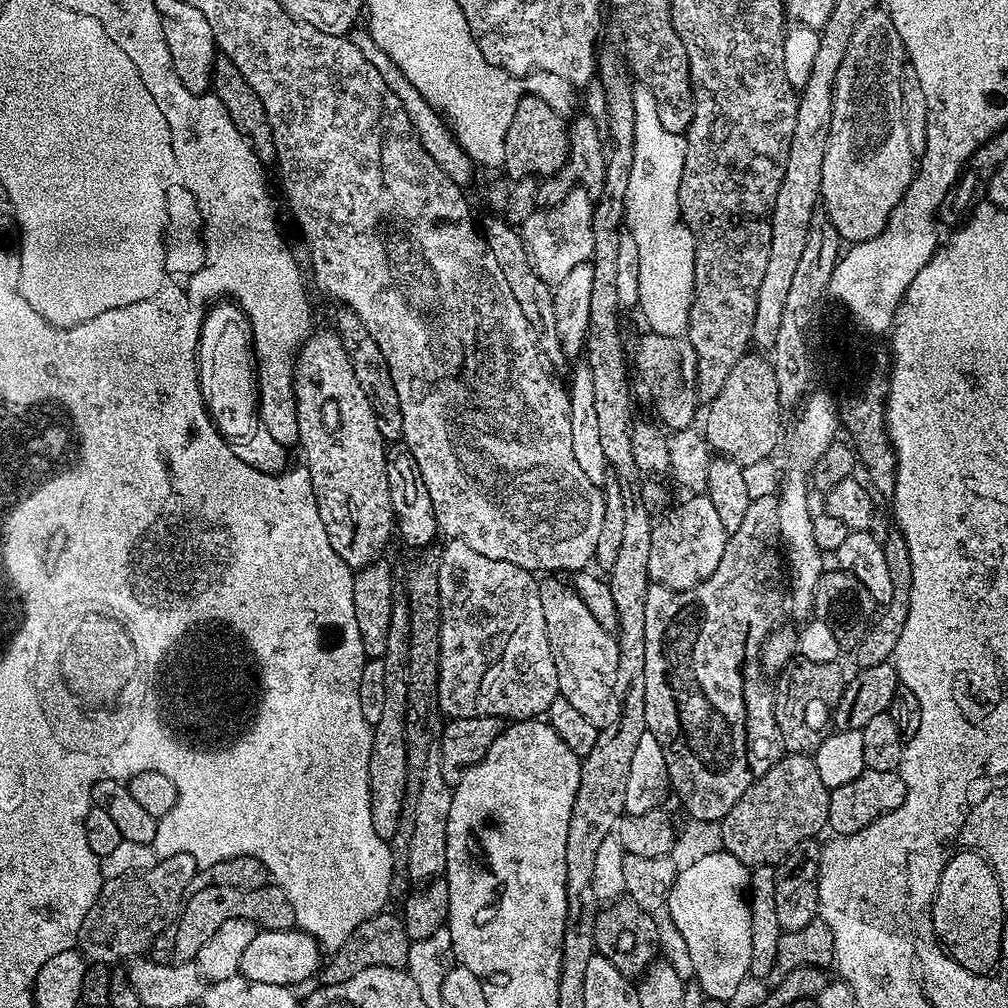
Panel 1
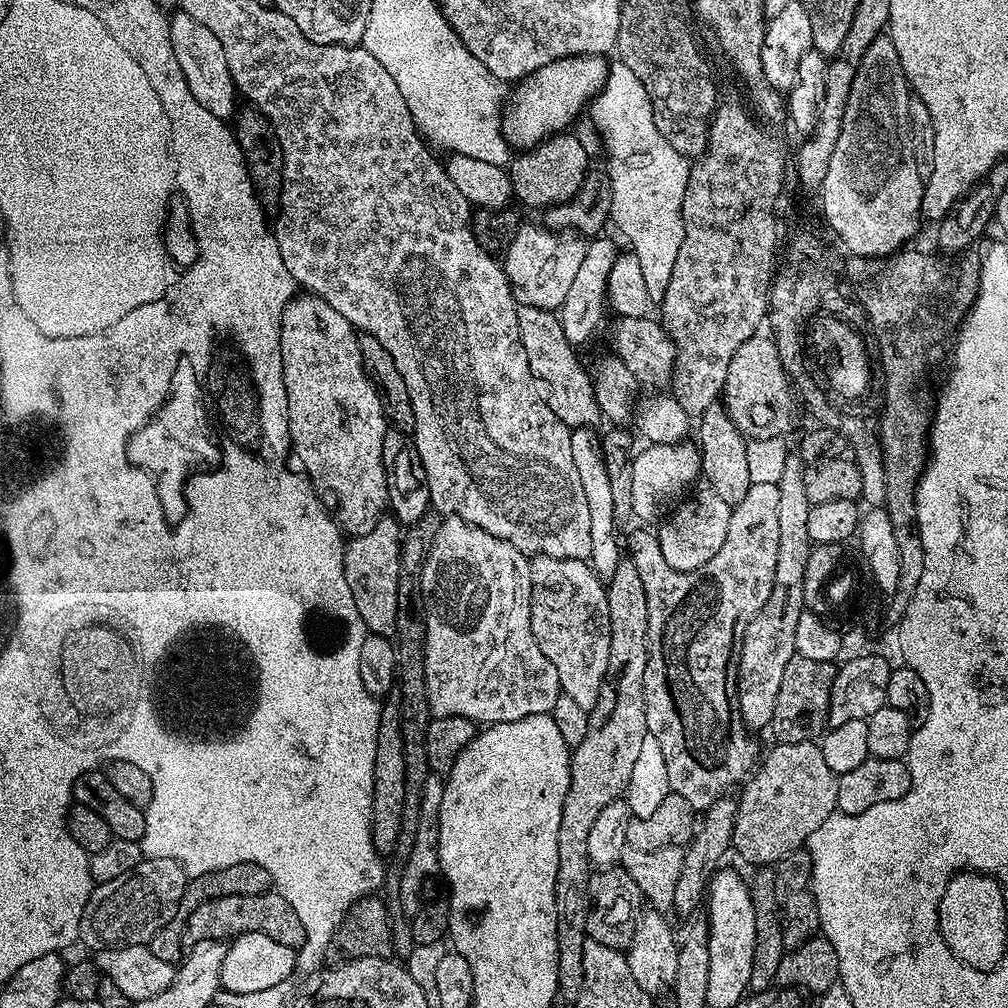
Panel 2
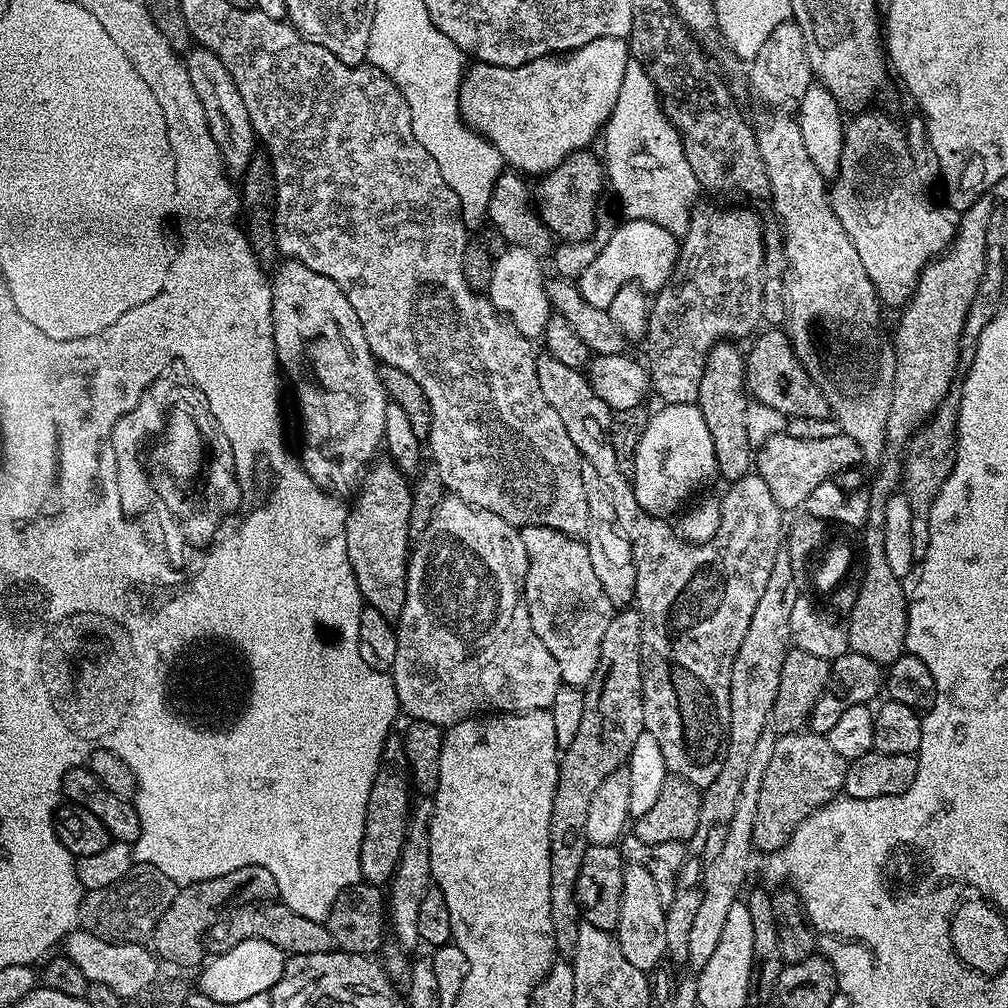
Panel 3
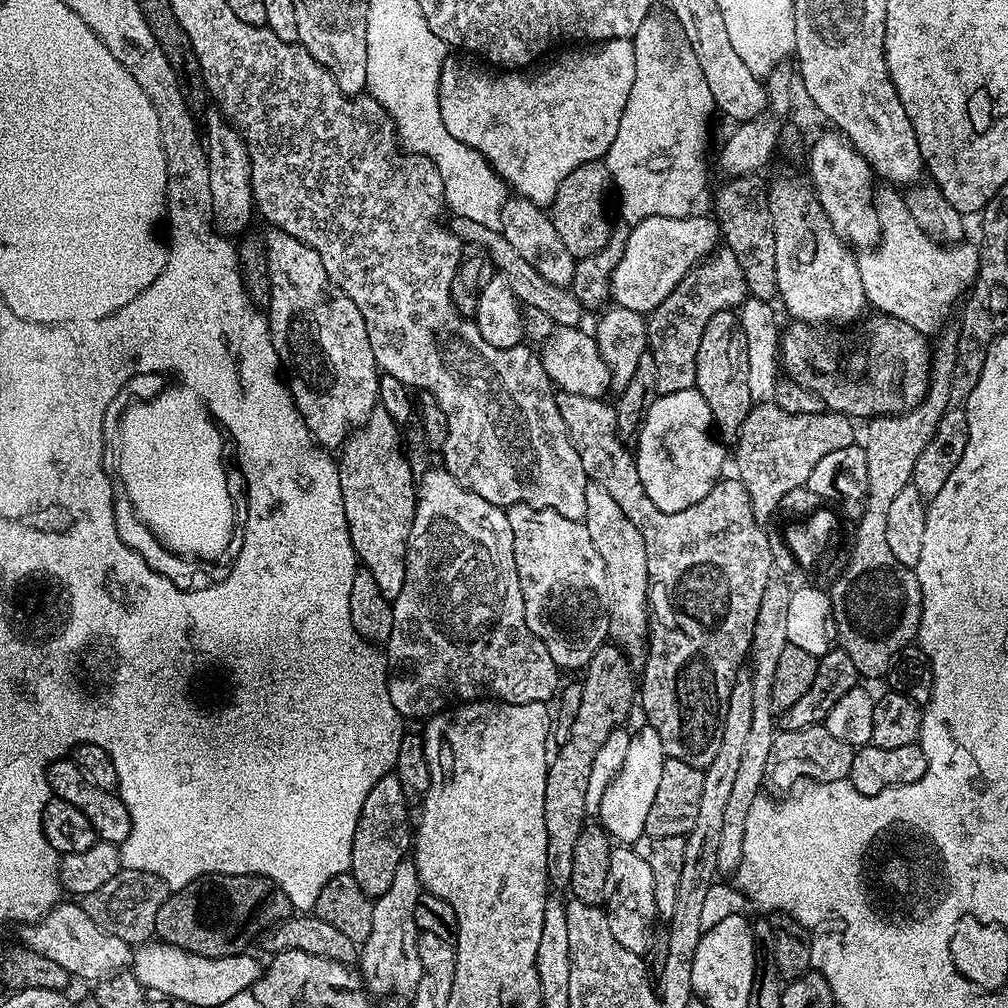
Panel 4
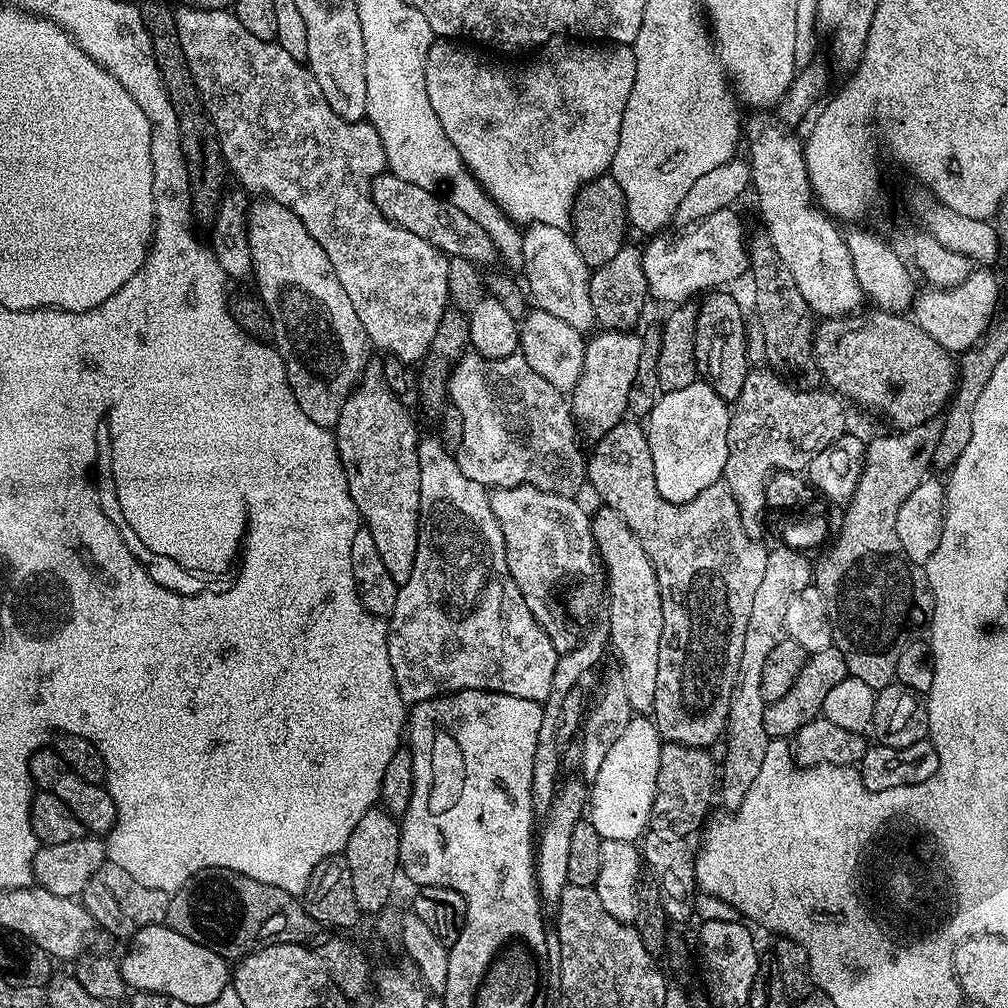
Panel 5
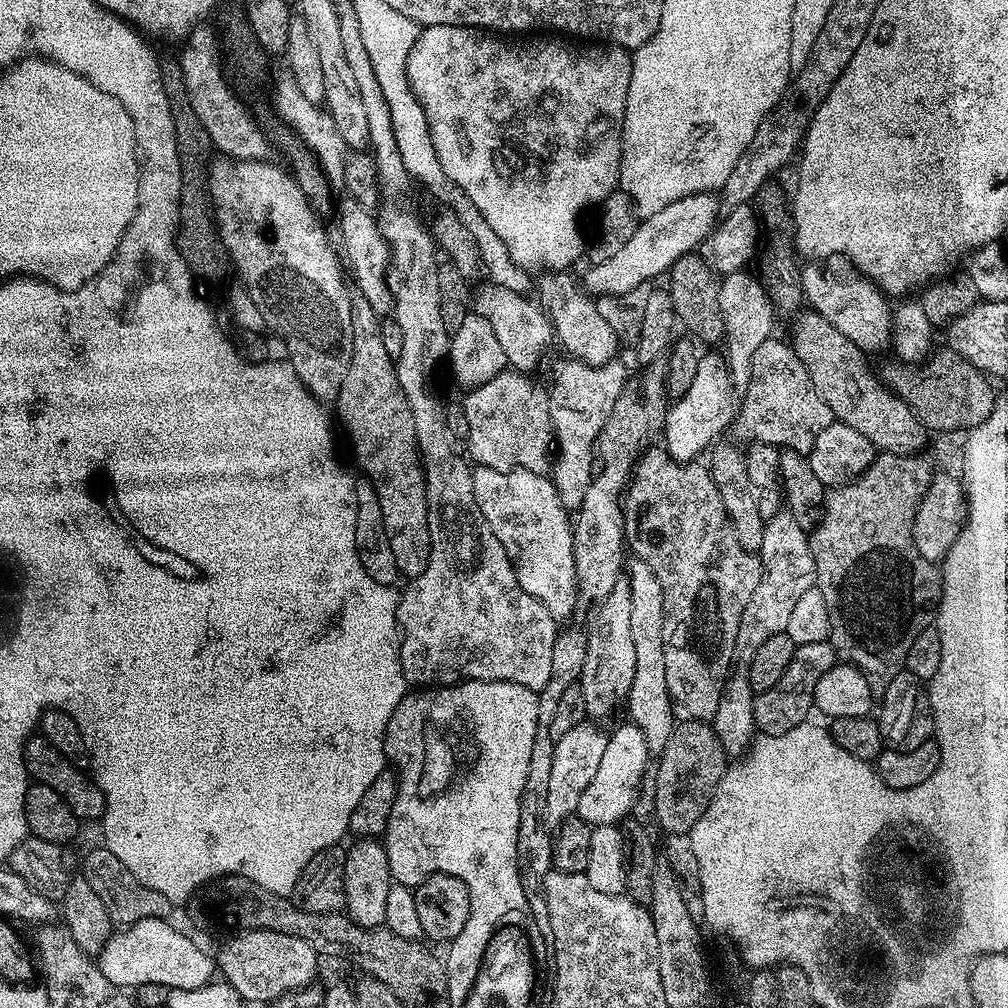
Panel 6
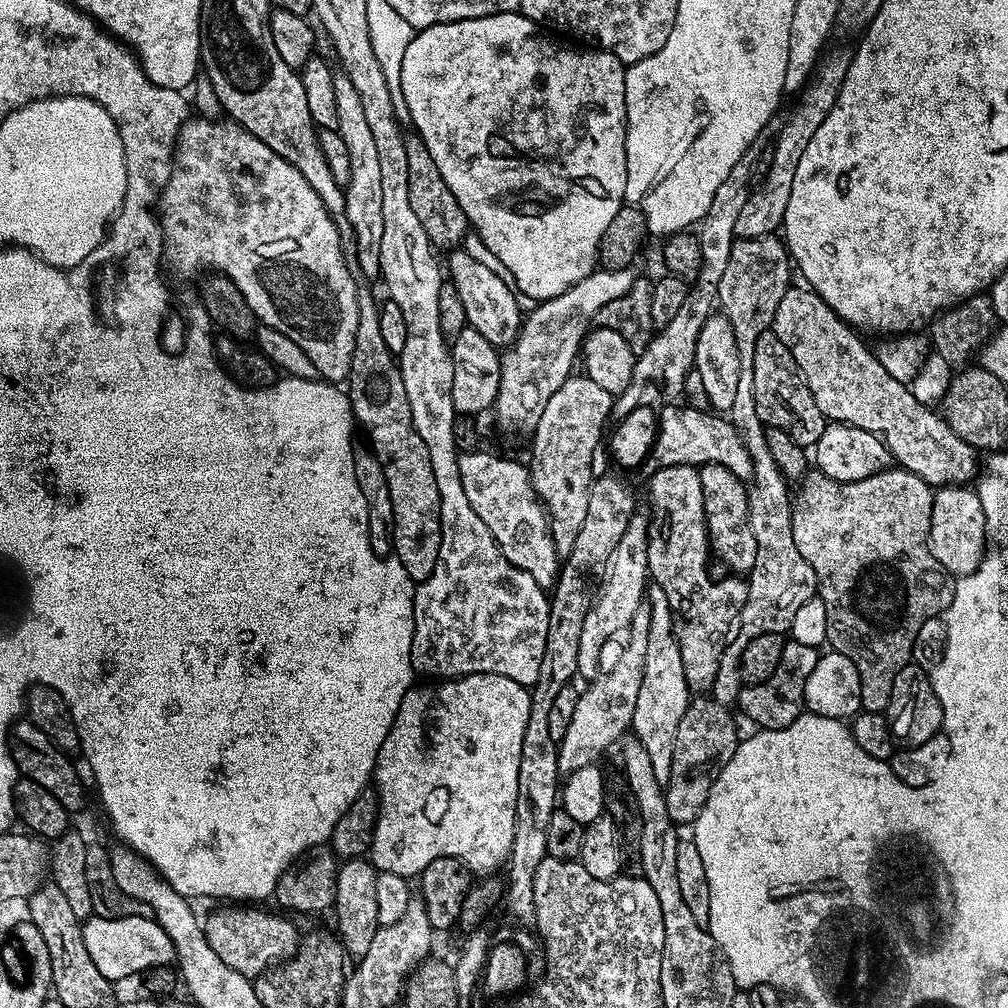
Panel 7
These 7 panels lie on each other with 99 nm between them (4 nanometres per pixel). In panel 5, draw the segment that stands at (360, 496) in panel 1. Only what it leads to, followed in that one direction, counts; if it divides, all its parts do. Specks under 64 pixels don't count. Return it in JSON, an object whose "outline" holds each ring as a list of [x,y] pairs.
{"outline":[[[267,198],[257,199],[248,210],[248,241],[254,281],[260,287],[258,296],[273,318],[274,347],[288,371],[294,398],[310,422],[331,429],[338,422],[338,414],[346,398],[364,371],[366,337],[362,322],[358,322],[358,314],[354,314],[354,305],[350,303],[346,290],[342,290],[342,282],[338,282],[330,266],[330,258],[326,258],[326,250],[318,246],[310,230],[306,230],[298,214],[294,214],[287,204],[279,204]]]}

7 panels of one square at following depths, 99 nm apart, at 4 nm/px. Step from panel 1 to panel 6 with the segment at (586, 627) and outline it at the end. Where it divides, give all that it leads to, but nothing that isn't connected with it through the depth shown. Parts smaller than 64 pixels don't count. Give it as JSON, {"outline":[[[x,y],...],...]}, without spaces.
{"outline":[[[472,468],[474,482],[474,502],[478,502],[478,510],[482,518],[494,530],[494,538],[502,542],[512,569],[516,571],[518,586],[530,594],[530,598],[538,598],[546,610],[550,610],[550,618],[558,622],[566,622],[578,605],[576,591],[576,571],[574,570],[574,538],[572,537],[573,517],[565,508],[556,486],[547,475],[531,472],[525,468],[515,468],[513,472],[499,472],[493,468]]]}

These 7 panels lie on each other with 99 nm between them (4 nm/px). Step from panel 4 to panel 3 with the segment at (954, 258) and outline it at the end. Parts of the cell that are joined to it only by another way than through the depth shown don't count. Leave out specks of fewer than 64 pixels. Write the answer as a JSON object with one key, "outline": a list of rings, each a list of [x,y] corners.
{"outline":[[[860,110],[855,113],[853,120],[847,121],[844,130],[844,145],[842,146],[842,162],[840,169],[836,175],[836,179],[830,184],[830,197],[834,214],[838,216],[839,222],[842,222],[842,227],[846,234],[849,235],[849,240],[854,244],[855,250],[858,250],[858,255],[862,258],[862,265],[866,268],[866,274],[870,276],[870,282],[876,287],[876,295],[885,305],[888,306],[903,306],[907,304],[912,296],[912,291],[916,288],[916,283],[920,280],[920,269],[928,263],[929,260],[940,255],[945,248],[951,244],[952,239],[956,237],[956,226],[953,217],[948,217],[940,208],[935,208],[926,197],[920,193],[922,189],[921,181],[916,179],[914,174],[914,162],[910,162],[910,150],[908,149],[908,138],[903,127],[900,128],[887,116],[884,112],[872,112],[873,110]]]}

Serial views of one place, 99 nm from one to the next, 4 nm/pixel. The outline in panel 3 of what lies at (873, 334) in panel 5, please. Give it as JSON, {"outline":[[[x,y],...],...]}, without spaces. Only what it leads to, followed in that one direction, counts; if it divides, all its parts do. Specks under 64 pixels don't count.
{"outline":[[[768,326],[763,330],[764,333],[761,331],[751,341],[752,349],[747,349],[746,352],[746,387],[749,393],[757,401],[780,412],[785,418],[804,417],[811,422],[827,421],[830,416],[828,400],[792,351],[791,338],[780,326]]]}

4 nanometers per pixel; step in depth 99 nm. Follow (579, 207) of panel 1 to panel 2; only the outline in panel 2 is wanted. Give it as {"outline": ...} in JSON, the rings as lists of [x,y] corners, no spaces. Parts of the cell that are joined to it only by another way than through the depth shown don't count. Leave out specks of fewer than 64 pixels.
{"outline":[[[525,223],[520,232],[510,241],[502,256],[504,273],[508,275],[508,281],[512,283],[512,291],[523,303],[539,308],[559,310],[562,302],[566,302],[566,293],[570,291],[570,285],[578,274],[578,266],[582,266],[582,258],[586,247],[583,235],[572,230],[549,230],[539,223]]]}

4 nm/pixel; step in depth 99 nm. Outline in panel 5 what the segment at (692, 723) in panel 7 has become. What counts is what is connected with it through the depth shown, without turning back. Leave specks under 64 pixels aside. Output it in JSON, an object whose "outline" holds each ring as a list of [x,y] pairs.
{"outline":[[[661,743],[654,806],[648,819],[651,828],[691,837],[692,831],[709,819],[708,807],[712,800],[714,804],[714,793],[718,788],[718,764],[712,761],[712,754],[703,748]]]}

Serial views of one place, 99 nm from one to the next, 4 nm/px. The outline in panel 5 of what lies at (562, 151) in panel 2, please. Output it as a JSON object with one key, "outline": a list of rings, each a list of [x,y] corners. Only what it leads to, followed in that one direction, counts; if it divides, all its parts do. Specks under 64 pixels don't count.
{"outline":[[[605,174],[580,187],[572,207],[570,231],[574,246],[578,246],[578,254],[582,254],[582,262],[586,262],[589,269],[606,266],[614,254],[624,249],[624,235],[630,232],[626,194],[622,194],[622,186],[618,186],[613,176]]]}

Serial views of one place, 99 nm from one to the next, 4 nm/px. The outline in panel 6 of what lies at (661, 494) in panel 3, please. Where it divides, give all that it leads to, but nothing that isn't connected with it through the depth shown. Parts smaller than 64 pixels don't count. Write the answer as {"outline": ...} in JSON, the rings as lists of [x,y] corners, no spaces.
{"outline":[[[716,350],[705,351],[698,362],[698,374],[694,374],[694,382],[690,382],[690,390],[671,405],[668,417],[664,419],[663,447],[677,462],[695,461],[721,439],[719,436],[727,428],[729,431],[737,411],[738,397],[732,389],[727,359],[721,353],[719,356]]]}

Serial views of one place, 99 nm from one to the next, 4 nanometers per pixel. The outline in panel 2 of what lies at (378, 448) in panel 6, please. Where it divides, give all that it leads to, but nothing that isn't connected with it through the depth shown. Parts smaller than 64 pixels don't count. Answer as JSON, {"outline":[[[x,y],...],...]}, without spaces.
{"outline":[[[391,515],[381,516],[379,522],[364,536],[353,536],[344,549],[344,573],[350,594],[354,594],[354,606],[362,614],[362,622],[369,633],[389,638],[396,636],[398,626],[398,572],[402,528]]]}

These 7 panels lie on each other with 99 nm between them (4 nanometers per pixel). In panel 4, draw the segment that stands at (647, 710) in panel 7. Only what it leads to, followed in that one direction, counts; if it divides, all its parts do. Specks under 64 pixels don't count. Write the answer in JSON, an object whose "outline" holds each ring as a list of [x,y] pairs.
{"outline":[[[591,482],[586,486],[586,514],[583,518],[586,530],[590,530],[590,539],[594,542],[594,550],[598,550],[602,563],[606,566],[606,578],[610,581],[610,622],[608,634],[611,643],[624,651],[624,656],[633,669],[644,667],[644,660],[648,656],[648,622],[650,609],[648,606],[648,571],[646,570],[646,542],[642,542],[642,534],[638,534],[638,526],[622,514],[618,502],[602,486]]]}

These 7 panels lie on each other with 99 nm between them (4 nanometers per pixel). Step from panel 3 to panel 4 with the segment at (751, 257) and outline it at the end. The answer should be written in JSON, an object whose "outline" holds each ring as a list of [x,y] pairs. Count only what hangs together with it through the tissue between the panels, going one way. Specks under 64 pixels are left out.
{"outline":[[[721,247],[711,257],[691,268],[674,286],[672,293],[647,317],[648,351],[654,354],[654,370],[658,373],[658,393],[678,394],[678,390],[695,388],[698,342],[702,330],[714,314],[739,309],[748,296],[746,278],[738,258],[728,247]]]}

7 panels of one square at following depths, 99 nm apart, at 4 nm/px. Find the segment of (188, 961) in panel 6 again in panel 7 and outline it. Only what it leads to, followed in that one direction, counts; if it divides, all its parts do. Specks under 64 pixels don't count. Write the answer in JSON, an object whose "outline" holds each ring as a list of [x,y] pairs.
{"outline":[[[92,915],[83,921],[84,945],[96,969],[109,982],[116,984],[151,968],[167,967],[175,961],[176,950],[170,936],[153,917],[128,915],[126,918],[108,919]]]}

